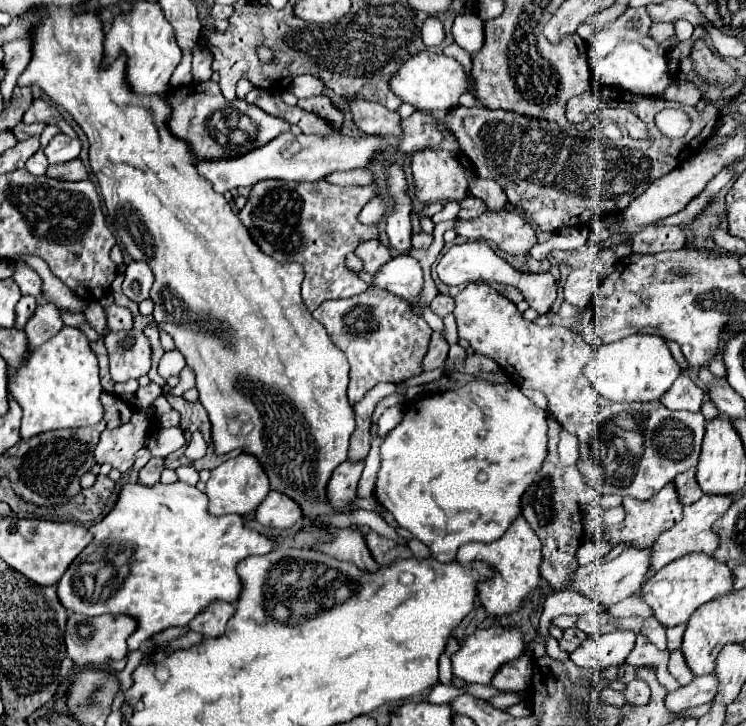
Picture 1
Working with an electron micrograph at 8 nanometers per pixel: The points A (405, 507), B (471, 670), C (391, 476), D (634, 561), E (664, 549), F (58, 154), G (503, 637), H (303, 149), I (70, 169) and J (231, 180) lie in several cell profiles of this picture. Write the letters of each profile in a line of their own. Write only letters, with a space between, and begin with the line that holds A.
A C
B G
D
E
F
H J
I

